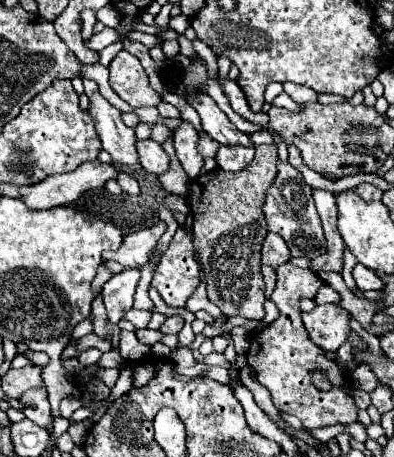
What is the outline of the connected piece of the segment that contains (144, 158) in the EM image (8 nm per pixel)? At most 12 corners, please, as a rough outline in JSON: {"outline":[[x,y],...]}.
{"outline":[[138,140],[138,162],[150,174],[168,170],[168,156],[154,140]]}

